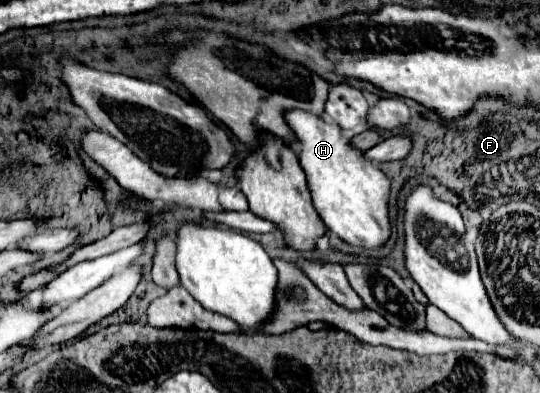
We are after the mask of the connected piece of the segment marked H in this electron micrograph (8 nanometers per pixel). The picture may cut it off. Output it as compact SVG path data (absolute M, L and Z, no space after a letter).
M288 109L284 113L286 125L296 137L298 159L306 173L306 183L314 201L314 207L324 225L340 239L358 247L380 247L390 237L388 221L388 193L390 181L376 169L364 151L356 149L340 131L340 127L328 123L324 117L302 109Z

